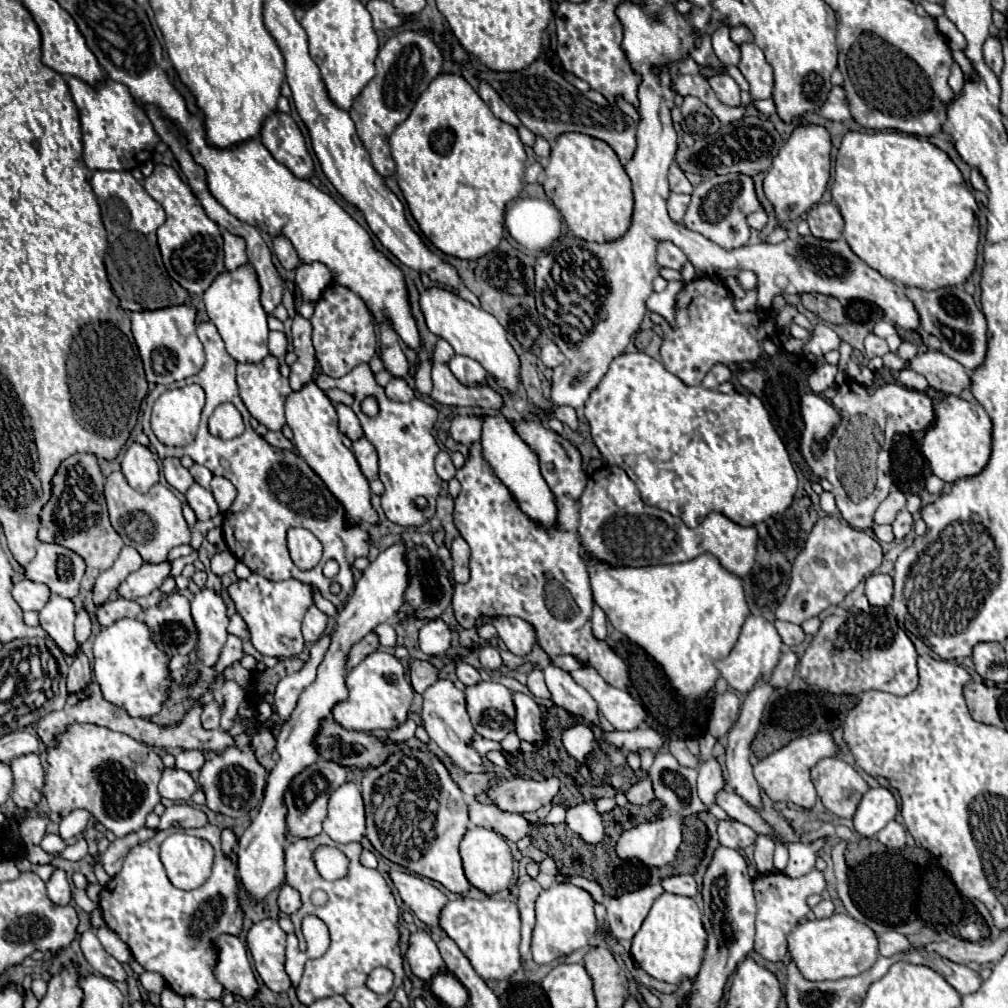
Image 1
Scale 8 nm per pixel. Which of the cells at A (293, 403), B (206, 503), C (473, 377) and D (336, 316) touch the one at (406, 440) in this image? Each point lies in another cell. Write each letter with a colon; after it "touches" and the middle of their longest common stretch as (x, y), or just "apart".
A: touches (319, 386)
B: apart
C: apart
D: touches (344, 374)

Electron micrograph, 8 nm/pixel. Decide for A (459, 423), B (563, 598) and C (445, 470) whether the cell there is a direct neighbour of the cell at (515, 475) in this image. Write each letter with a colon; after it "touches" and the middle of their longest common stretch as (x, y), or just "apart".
A: touches (481, 427)
B: touches (511, 491)
C: apart

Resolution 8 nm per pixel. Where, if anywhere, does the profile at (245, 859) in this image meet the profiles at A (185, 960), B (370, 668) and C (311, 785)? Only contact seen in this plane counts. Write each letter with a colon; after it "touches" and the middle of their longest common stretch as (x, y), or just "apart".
A: touches (236, 871)
B: touches (347, 695)
C: touches (287, 791)

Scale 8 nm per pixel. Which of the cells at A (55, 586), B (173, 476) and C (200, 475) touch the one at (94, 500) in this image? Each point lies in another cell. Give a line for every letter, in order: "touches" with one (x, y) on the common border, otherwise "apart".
A: touches (71, 550)
B: apart
C: apart

